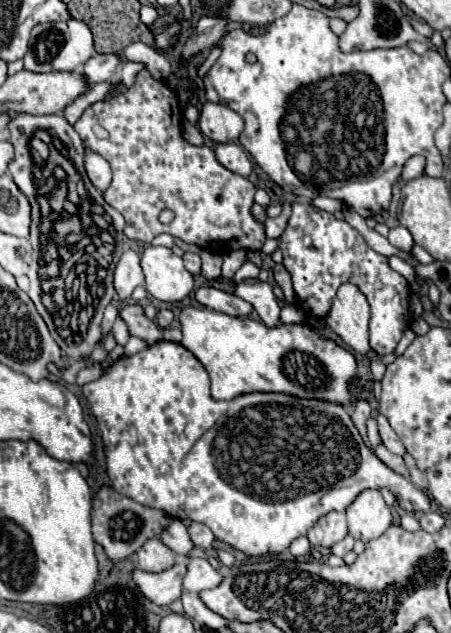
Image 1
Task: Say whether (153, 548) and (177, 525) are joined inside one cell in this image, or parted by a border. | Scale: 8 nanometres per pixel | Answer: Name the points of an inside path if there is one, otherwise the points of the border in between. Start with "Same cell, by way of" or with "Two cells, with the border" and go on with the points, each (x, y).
Two cells, with the border (159, 538), (162, 540), (162, 543), (164, 543), (164, 545), (167, 545), (170, 549), (172, 549), (174, 553), (177, 553), (177, 556), (179, 558)

